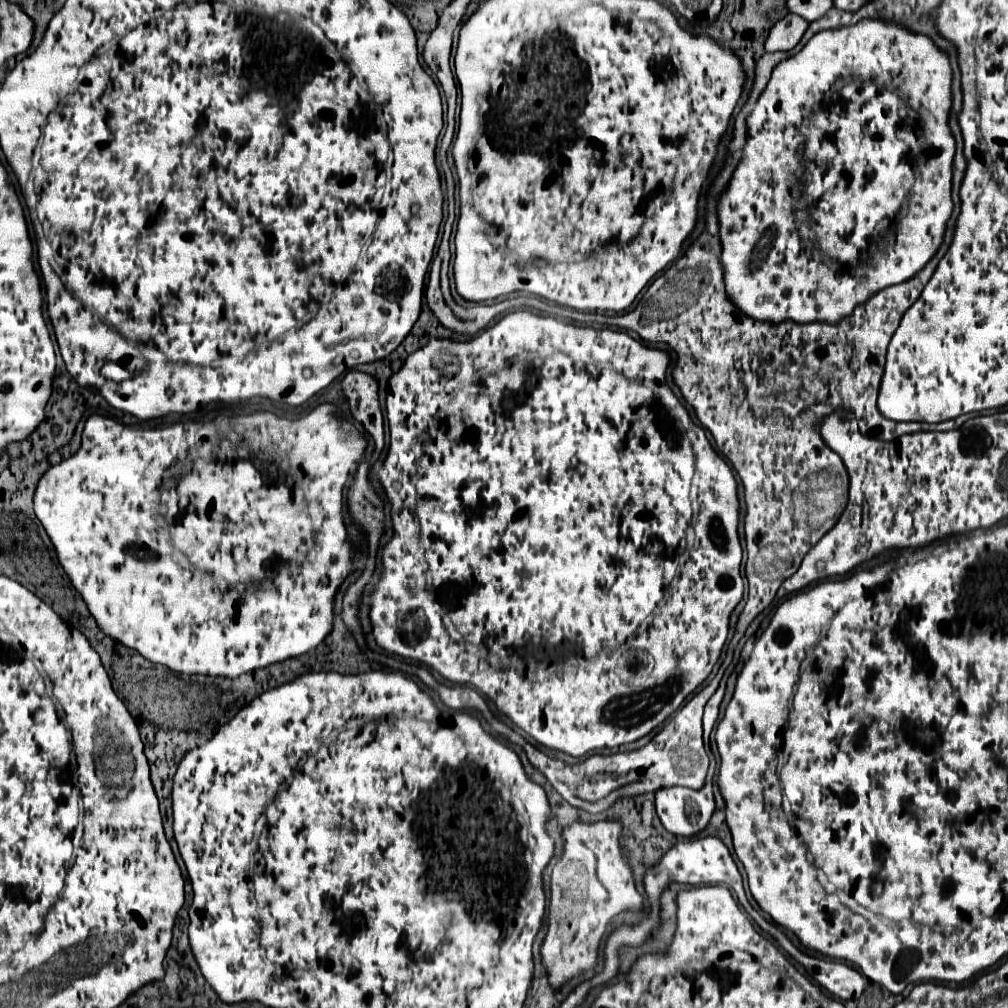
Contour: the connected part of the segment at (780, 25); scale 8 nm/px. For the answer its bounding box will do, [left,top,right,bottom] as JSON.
[765,13,809,53]

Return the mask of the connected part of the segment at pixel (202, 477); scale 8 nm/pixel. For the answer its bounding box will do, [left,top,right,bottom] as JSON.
[33,403,367,679]

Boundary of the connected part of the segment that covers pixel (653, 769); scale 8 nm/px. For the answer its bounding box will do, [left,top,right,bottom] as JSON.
[521,685,715,813]

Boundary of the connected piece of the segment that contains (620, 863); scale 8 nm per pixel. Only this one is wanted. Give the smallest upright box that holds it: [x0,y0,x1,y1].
[541,821,643,989]

